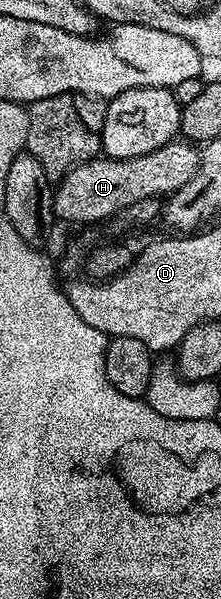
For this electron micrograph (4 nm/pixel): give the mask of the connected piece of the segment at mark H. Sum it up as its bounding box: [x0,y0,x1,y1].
[54,139,200,225]

